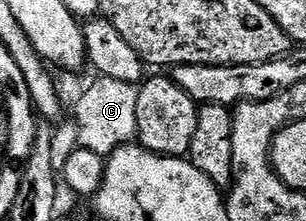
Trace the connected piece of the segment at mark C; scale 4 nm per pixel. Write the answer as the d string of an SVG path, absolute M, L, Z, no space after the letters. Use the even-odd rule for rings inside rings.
M98 76L81 95L75 107L73 122L78 131L78 146L108 157L123 146L134 142L137 133L135 108L138 104L138 88L117 79Z

